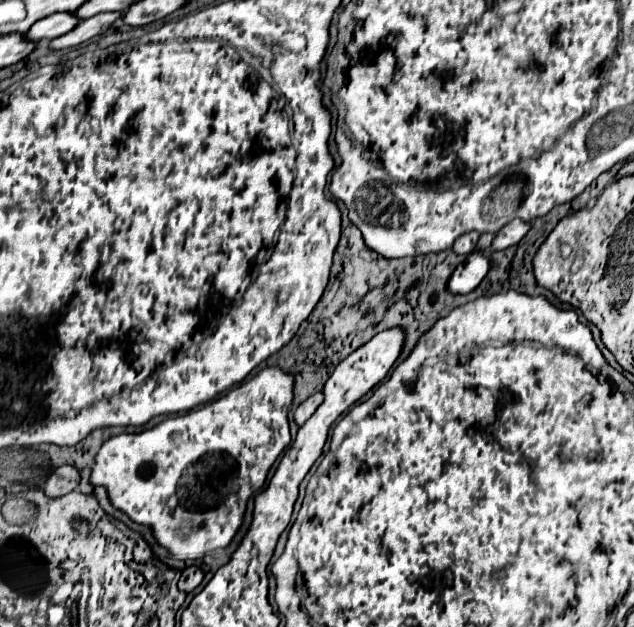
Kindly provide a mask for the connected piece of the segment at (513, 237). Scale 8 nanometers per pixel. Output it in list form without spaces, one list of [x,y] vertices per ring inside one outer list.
[[[522,219],[510,221],[508,225],[504,225],[498,231],[498,235],[496,235],[494,243],[492,243],[492,251],[500,251],[500,249],[506,249],[506,247],[516,245],[528,233],[528,229],[530,229],[530,223],[526,223]]]

